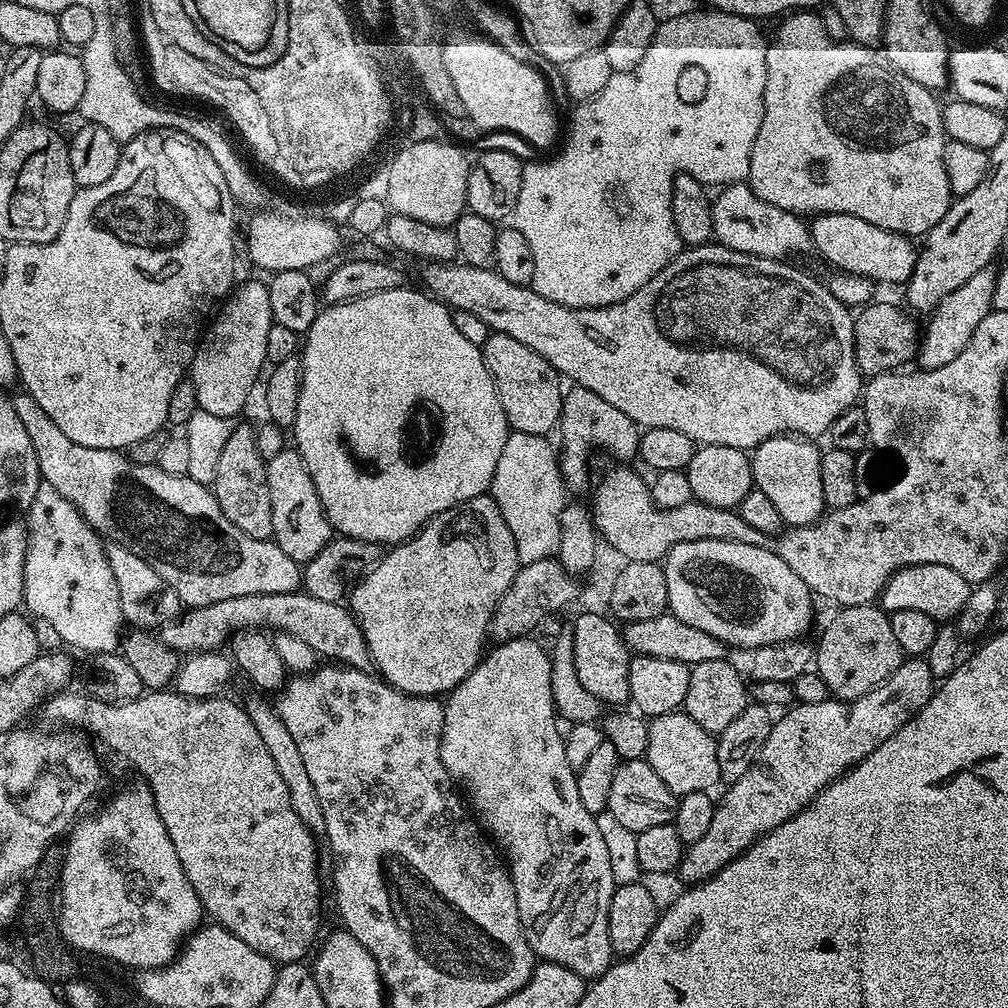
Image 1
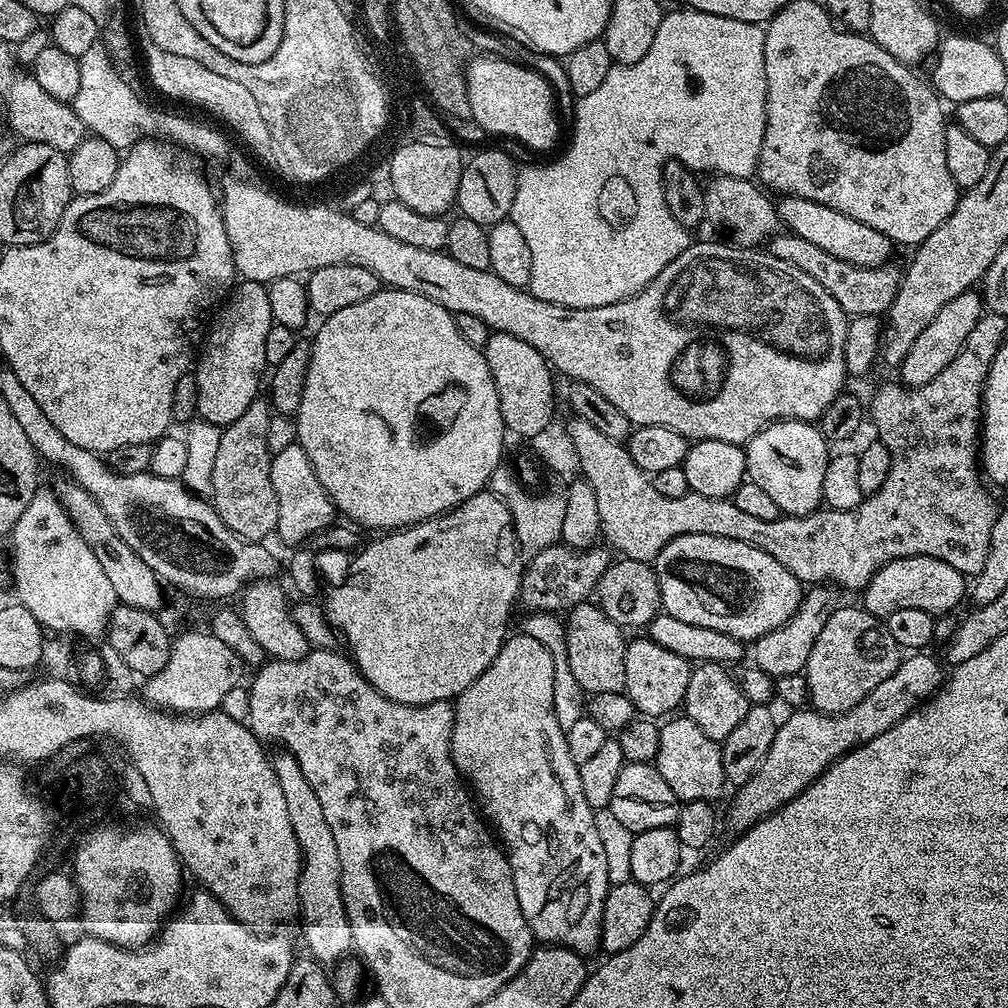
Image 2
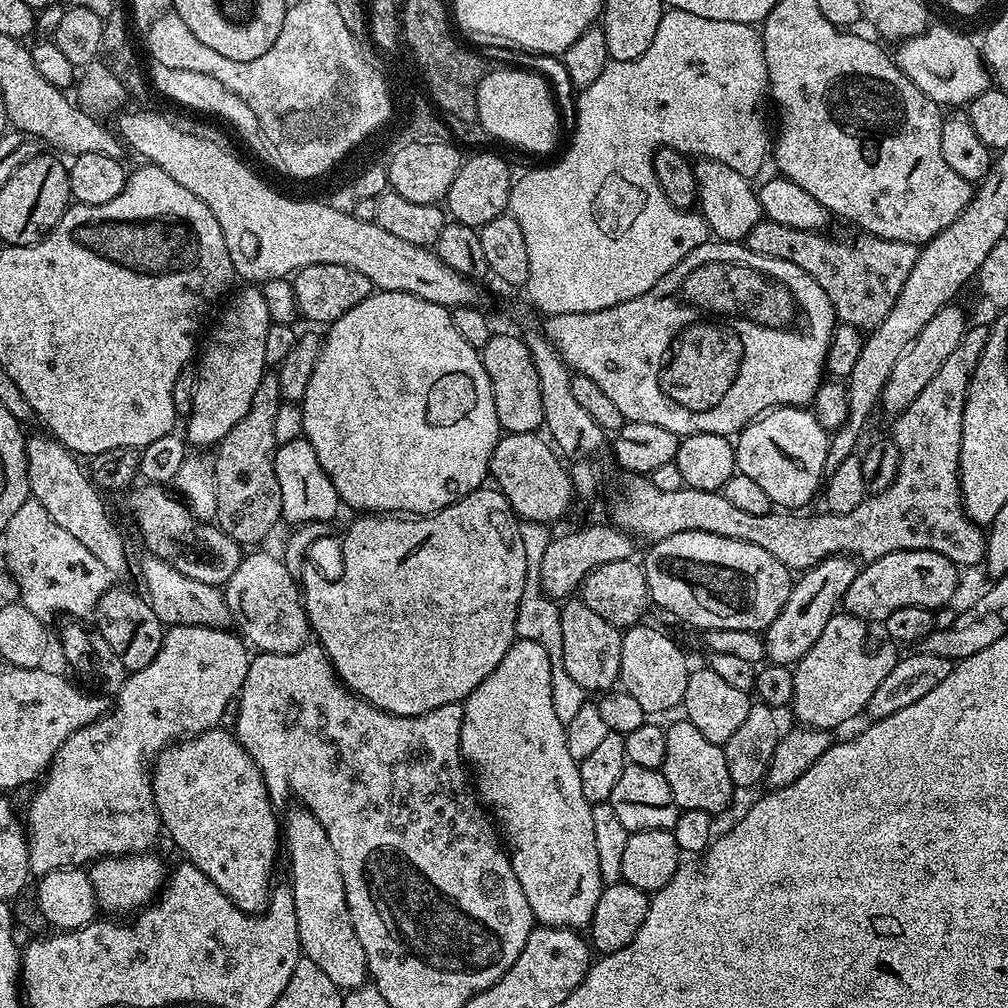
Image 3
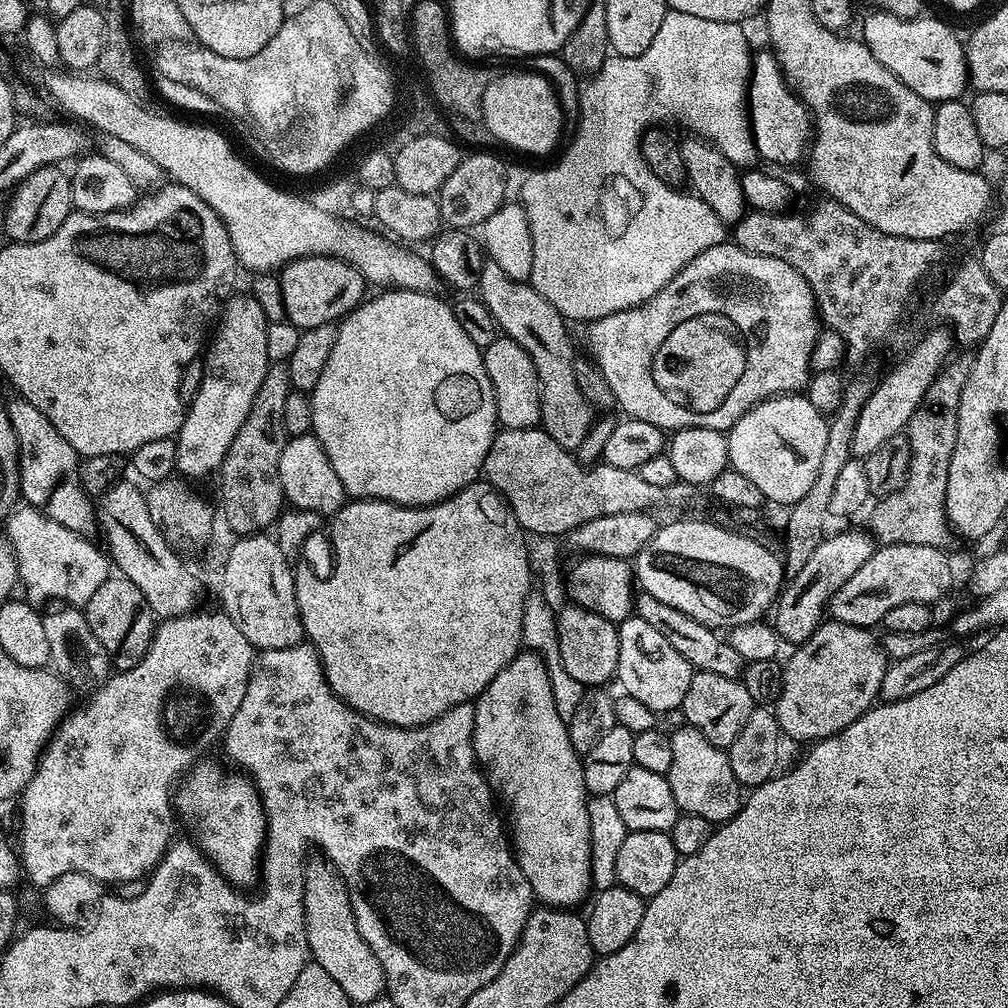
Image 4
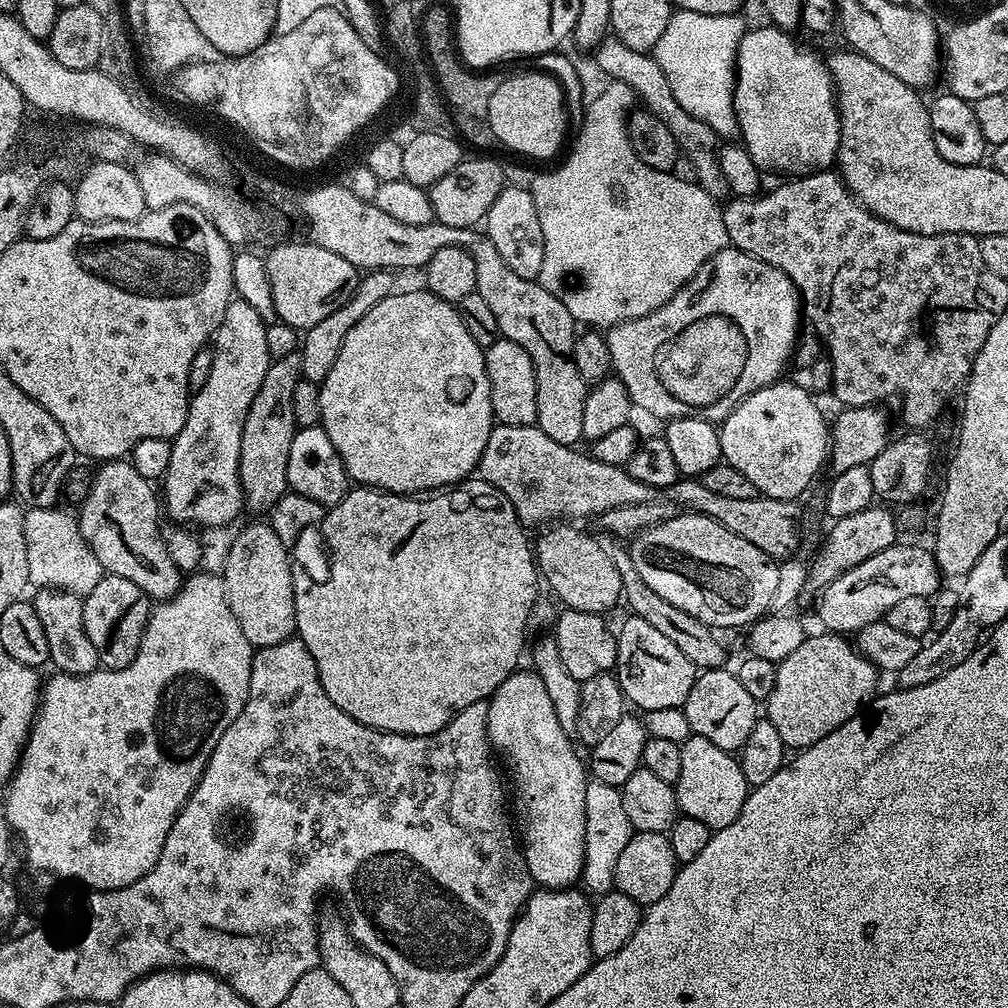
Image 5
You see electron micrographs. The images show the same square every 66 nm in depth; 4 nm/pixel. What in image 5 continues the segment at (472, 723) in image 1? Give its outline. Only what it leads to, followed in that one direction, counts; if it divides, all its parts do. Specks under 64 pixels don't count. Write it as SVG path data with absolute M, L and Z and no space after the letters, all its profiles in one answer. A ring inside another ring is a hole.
M524 671L512 672L510 678L506 678L506 682L502 682L502 686L498 686L498 690L488 700L488 742L499 755L500 752L504 755L504 760L512 771L510 792L514 797L514 820L522 841L524 861L533 881L544 890L568 890L575 885L572 883L580 880L584 865L586 786L590 776L585 761L583 764L576 753L577 745L573 737L558 722L542 678L535 671Z

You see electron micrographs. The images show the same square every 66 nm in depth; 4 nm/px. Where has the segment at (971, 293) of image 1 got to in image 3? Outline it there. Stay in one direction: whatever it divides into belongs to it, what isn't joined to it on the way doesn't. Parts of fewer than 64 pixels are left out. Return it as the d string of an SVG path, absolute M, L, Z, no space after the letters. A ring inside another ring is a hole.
M953 302L938 310L938 314L934 314L934 318L930 318L930 322L922 326L922 334L918 334L918 338L914 338L902 358L898 358L894 370L890 370L890 378L886 378L886 386L882 390L879 403L881 409L885 408L889 412L889 417L895 418L902 410L906 410L906 406L910 406L910 402L914 402L914 398L918 398L918 394L926 390L930 378L938 374L942 362L946 362L946 358L950 358L950 354L958 350L964 333L970 327L970 321L964 317L964 312L958 305L959 303Z

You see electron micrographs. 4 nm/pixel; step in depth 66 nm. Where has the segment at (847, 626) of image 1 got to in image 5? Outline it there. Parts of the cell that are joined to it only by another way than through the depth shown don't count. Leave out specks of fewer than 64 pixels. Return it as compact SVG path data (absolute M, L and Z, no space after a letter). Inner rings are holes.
M824 630L821 633L821 636L809 635L802 642L802 646L794 650L794 654L777 664L774 686L770 690L770 698L766 701L766 719L772 723L774 730L778 730L785 749L788 750L803 750L826 738L826 734L838 730L838 726L854 719L878 692L878 669L860 653L855 643L835 632Z

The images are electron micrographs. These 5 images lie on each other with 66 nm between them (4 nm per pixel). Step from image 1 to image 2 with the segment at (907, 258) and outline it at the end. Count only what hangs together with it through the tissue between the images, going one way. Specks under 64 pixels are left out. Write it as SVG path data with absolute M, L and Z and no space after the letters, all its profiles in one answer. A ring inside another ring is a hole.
M781 195L775 201L776 214L787 231L798 238L806 238L813 246L826 250L826 254L834 254L834 258L842 258L842 262L850 262L854 266L879 268L887 265L894 251L891 240L878 230L834 210L830 206L822 206L818 202L810 202L806 198Z

